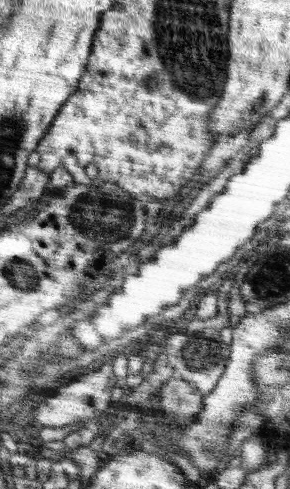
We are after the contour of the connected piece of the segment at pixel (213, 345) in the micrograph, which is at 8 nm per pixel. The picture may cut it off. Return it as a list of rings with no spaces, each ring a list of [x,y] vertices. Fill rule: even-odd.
[[[207,327],[203,329],[200,335],[194,336],[185,335],[179,330],[170,330],[168,331],[168,339],[164,339],[163,342],[168,363],[173,367],[177,377],[194,384],[203,394],[210,393],[214,387],[217,387],[218,380],[225,369],[231,352],[230,346],[220,338],[219,331]]]

